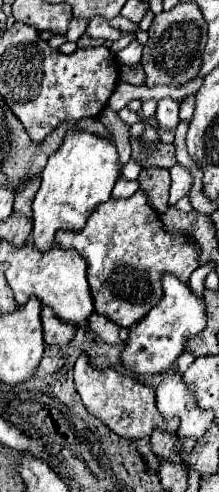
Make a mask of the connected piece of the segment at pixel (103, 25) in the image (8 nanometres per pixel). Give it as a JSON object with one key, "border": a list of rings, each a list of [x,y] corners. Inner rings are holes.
{"border":[[[90,19],[90,25],[86,29],[86,33],[90,37],[100,37],[100,39],[110,39],[110,41],[116,41],[122,33],[116,31],[114,27],[110,27],[110,23],[106,19]]]}

